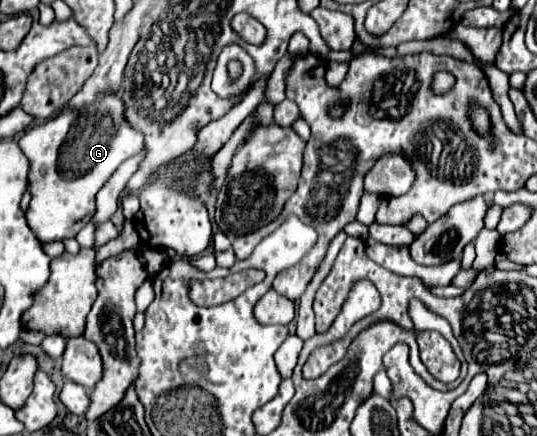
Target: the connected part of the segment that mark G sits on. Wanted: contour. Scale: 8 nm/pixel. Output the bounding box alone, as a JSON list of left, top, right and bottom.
[18,92,144,242]

